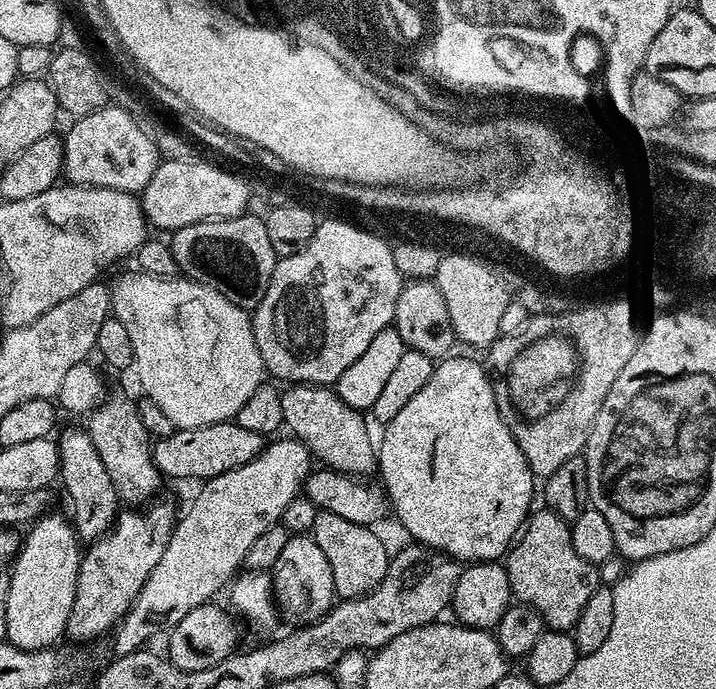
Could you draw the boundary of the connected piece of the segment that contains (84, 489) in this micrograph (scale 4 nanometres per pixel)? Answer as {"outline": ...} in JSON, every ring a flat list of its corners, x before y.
{"outline":[[87,427,68,428,61,436,58,436,60,446,60,475,59,479,64,480,64,488,72,495,72,508,76,511,74,515,74,527,77,537,81,541,91,542,100,539,109,528,112,527,113,520,118,515,118,497,114,490,114,482,110,482,110,474,106,474,106,466,102,466,102,458,98,454,97,447,94,446,92,436]]}

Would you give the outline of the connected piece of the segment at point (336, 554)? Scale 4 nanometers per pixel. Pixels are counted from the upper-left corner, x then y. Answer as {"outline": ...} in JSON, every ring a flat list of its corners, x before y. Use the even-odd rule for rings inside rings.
{"outline":[[317,511,310,536,329,559,335,595,340,600,353,600,373,592,386,578,390,551,372,532,375,531,367,524,346,522,338,514]]}

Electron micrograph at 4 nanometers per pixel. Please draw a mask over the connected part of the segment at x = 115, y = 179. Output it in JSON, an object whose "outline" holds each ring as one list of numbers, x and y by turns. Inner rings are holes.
{"outline":[[105,106,97,112,91,112,85,116,73,119,72,129,63,133,64,165,63,175,72,186,87,186,89,188,109,188,119,192,133,194,143,193,145,186,150,182,152,175,156,173,158,153,156,144,146,131,145,125,136,121,137,117,124,108,117,106]]}

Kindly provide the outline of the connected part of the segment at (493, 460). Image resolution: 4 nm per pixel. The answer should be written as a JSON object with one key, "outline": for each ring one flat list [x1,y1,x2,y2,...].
{"outline":[[452,354,441,359,433,367,430,382,426,382,426,386,422,386,422,390,418,390,418,394,414,394,414,398,410,398,410,402,406,402,405,408,389,424,383,425,384,437,381,440,379,437,378,440,378,476,381,476,379,479,382,481,382,487,388,497,391,511,394,516,396,512,401,526,412,535,409,537,415,543,423,544,425,548,434,548,437,552,442,552,457,562,496,562,512,547,529,519,530,509,533,507,531,504,534,473,514,438,514,434,509,430,507,421,502,418,502,414,498,410,492,381,485,365,481,361,479,364,476,360,467,360,464,356,456,355]]}

